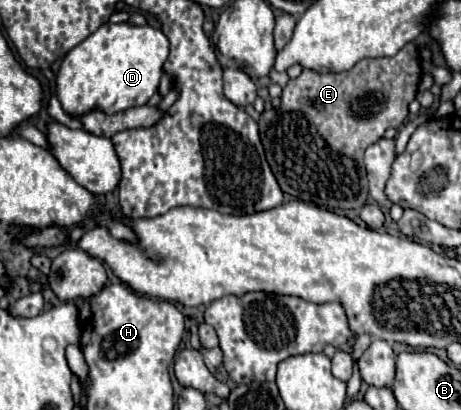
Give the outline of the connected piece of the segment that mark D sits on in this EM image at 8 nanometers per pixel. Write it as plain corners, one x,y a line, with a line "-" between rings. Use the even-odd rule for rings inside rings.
128,22
102,24
62,60
56,78
58,100
70,116
80,116
92,108
114,114
132,106
142,106
158,92
168,50
170,42
160,28
148,24
132,26

